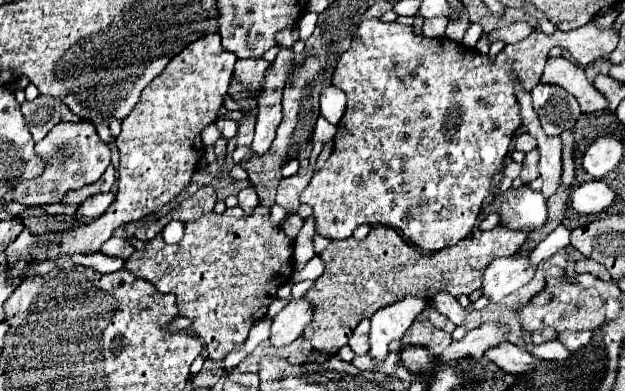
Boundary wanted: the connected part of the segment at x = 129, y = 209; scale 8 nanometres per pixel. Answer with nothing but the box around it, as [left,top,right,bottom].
[31,35,237,261]

